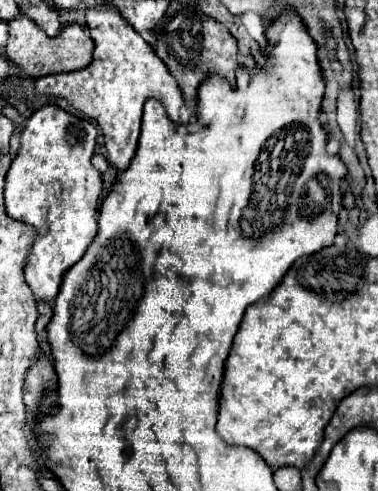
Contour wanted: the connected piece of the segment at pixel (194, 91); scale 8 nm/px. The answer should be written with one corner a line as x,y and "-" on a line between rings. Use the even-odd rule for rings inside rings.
170,3
158,27
156,55
176,77
184,93
184,101
192,113
196,113
198,109
198,89
208,77
218,75
224,77
232,87
236,85
236,71
238,71
236,39
230,35
230,31
224,25
204,15
194,3

